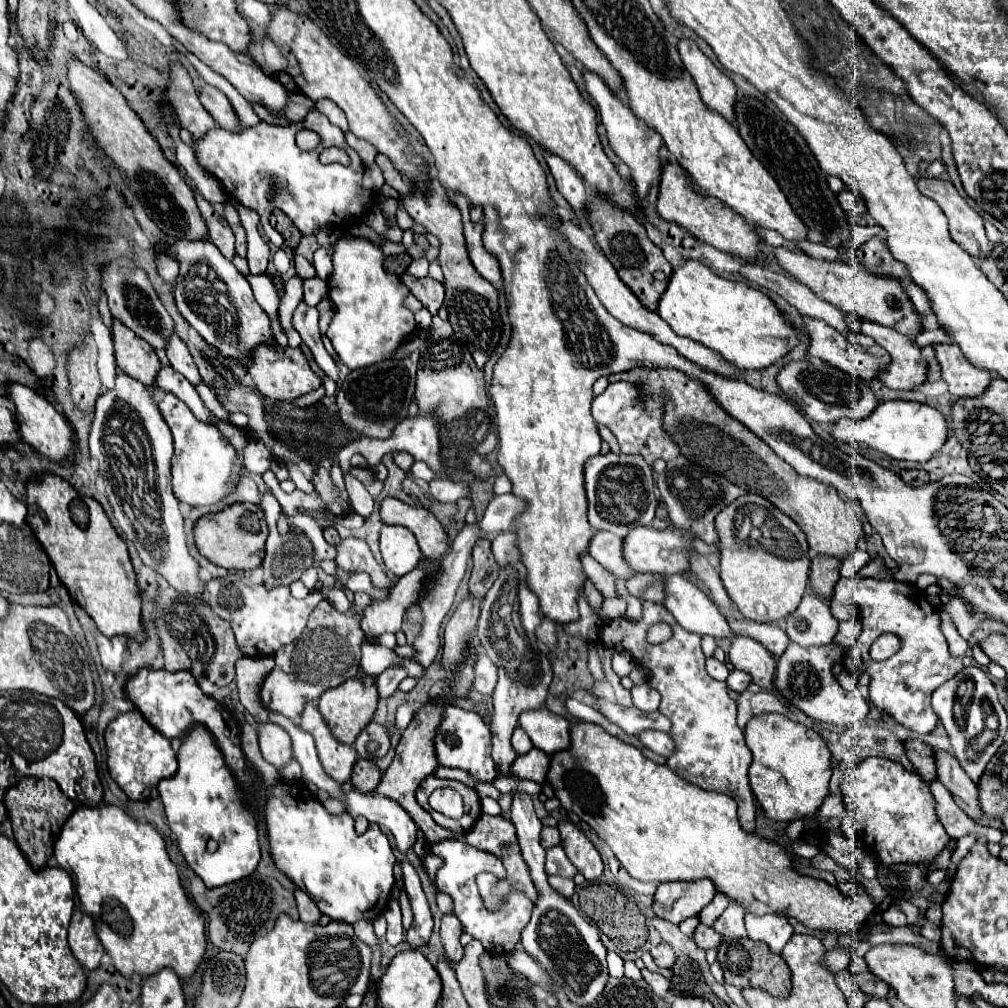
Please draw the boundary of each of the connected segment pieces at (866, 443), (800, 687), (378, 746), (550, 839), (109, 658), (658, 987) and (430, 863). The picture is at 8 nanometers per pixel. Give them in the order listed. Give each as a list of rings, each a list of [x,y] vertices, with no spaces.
[[[885,401],[865,419],[839,419],[833,423],[831,435],[839,443],[857,443],[861,447],[877,449],[893,459],[905,461],[929,461],[947,439],[947,423],[943,415],[917,401]]]
[[[789,643],[785,653],[777,659],[777,673],[773,687],[783,695],[787,703],[793,703],[799,711],[803,711],[807,717],[819,721],[819,723],[831,723],[831,725],[853,725],[867,717],[869,703],[867,699],[853,689],[847,693],[839,681],[833,677],[831,667],[837,659],[841,659],[843,647],[839,645],[823,645],[823,647],[801,647],[795,643]]]
[[[371,721],[359,733],[359,737],[355,741],[355,749],[357,749],[359,757],[363,757],[363,759],[377,761],[377,759],[385,757],[385,753],[389,751],[389,733],[387,733],[387,729],[377,725],[375,721]]]
[[[543,825],[543,829],[541,829],[541,847],[543,849],[549,849],[549,847],[555,847],[559,843],[561,843],[559,829],[557,827],[549,827],[549,825]]]
[[[95,629],[95,641],[97,641],[97,649],[101,655],[101,665],[113,673],[117,673],[121,669],[123,657],[125,657],[125,647],[127,647],[127,639],[125,637],[105,637],[101,631]]]
[[[641,969],[641,975],[643,975],[643,979],[653,987],[653,991],[655,991],[659,997],[663,997],[663,995],[669,991],[669,981],[667,981],[663,975],[653,973],[653,971],[649,971],[649,969]]]
[[[428,852],[423,858],[423,866],[430,877],[433,884],[435,884],[436,872],[438,868],[442,865],[442,860],[439,860],[439,857],[433,855],[433,853]]]

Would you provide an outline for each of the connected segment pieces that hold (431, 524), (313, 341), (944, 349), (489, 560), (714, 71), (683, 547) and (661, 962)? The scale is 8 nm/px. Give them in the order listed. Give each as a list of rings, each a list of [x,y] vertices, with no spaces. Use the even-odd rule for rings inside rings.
[[[385,497],[379,505],[379,513],[383,523],[391,523],[391,525],[397,523],[411,529],[411,533],[419,543],[419,549],[427,559],[437,559],[447,553],[445,529],[425,507],[407,505],[399,499]]]
[[[299,303],[299,307],[293,313],[293,327],[299,331],[299,335],[303,337],[305,345],[311,349],[317,365],[331,375],[333,379],[337,379],[337,367],[333,357],[327,353],[323,341],[321,341],[321,333],[319,333],[319,311],[317,307],[309,307],[307,303]]]
[[[935,343],[935,357],[941,365],[943,381],[949,385],[949,393],[955,397],[975,397],[985,391],[991,379],[991,371],[969,365],[969,359],[957,345]]]
[[[483,539],[473,549],[473,571],[469,579],[469,593],[473,593],[473,597],[477,599],[483,599],[495,579],[497,579],[497,563],[491,553],[491,541]]]
[[[679,39],[677,49],[705,105],[733,123],[733,101],[737,97],[735,83],[713,65],[713,61],[697,47],[693,39]]]
[[[635,527],[629,531],[629,535],[623,539],[623,559],[625,563],[629,565],[629,569],[633,573],[683,573],[685,569],[689,569],[689,563],[687,563],[687,553],[693,549],[691,547],[691,541],[693,535],[691,533],[685,533],[677,527],[667,527],[665,531],[655,531],[653,527]]]
[[[659,943],[657,947],[653,947],[651,955],[653,955],[653,959],[655,959],[655,963],[659,967],[673,967],[675,957],[677,957],[675,951],[673,951],[673,947],[667,945],[667,943]]]

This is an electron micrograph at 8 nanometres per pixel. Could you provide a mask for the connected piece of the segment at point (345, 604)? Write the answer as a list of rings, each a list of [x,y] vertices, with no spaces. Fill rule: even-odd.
[[[335,586],[330,587],[328,601],[341,612],[346,612],[351,605],[344,590]]]

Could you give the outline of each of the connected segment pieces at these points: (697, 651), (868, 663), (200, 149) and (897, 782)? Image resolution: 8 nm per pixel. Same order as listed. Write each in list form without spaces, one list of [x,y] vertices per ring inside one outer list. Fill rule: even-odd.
[[[643,601],[643,615],[639,621],[621,619],[625,627],[603,625],[599,637],[605,647],[625,651],[633,661],[649,671],[647,683],[661,693],[659,711],[671,719],[671,739],[675,741],[675,753],[667,759],[667,765],[683,780],[697,779],[693,783],[705,791],[717,791],[737,801],[737,817],[745,833],[755,831],[755,803],[747,781],[751,765],[751,751],[745,743],[743,729],[737,725],[737,701],[729,695],[725,681],[713,679],[705,669],[705,655],[701,651],[701,637],[681,629],[661,603]],[[655,623],[667,623],[673,631],[671,639],[653,645],[647,641],[647,631]]]
[[[871,577],[859,579],[855,597],[859,605],[859,615],[863,615],[861,617],[863,633],[859,637],[859,645],[863,651],[865,673],[871,677],[869,683],[871,705],[891,715],[895,721],[911,729],[915,735],[919,737],[929,735],[937,725],[937,715],[931,709],[931,693],[963,667],[961,661],[955,661],[949,653],[947,639],[941,633],[939,611],[927,601],[921,589],[893,579],[891,581],[879,581]],[[887,631],[901,637],[901,649],[885,661],[873,661],[869,655],[869,647],[881,633]]]
[[[311,109],[305,121],[293,125],[271,125],[261,121],[255,127],[241,129],[237,133],[213,127],[203,137],[195,137],[195,159],[197,163],[217,177],[225,189],[225,193],[247,209],[255,209],[261,217],[261,227],[267,233],[269,241],[277,247],[283,247],[285,239],[281,233],[269,223],[275,209],[281,209],[303,235],[311,235],[321,225],[341,227],[345,223],[357,221],[365,207],[373,201],[373,193],[363,189],[363,161],[359,155],[345,145],[343,131],[329,123],[325,115],[317,109]],[[301,129],[311,129],[321,135],[321,145],[315,151],[301,151],[295,145],[295,135]],[[325,147],[341,147],[349,153],[351,165],[343,167],[339,163],[323,165],[319,155]],[[271,189],[275,189],[273,199],[269,199]]]
[[[867,757],[863,759],[855,769],[847,771],[841,779],[839,791],[843,795],[845,809],[853,813],[855,817],[855,831],[859,839],[877,855],[877,859],[885,865],[891,863],[919,863],[919,861],[931,861],[947,843],[949,835],[943,827],[943,823],[937,817],[935,811],[935,797],[929,791],[929,783],[921,779],[919,773],[907,771],[901,763],[885,759],[885,757]]]

